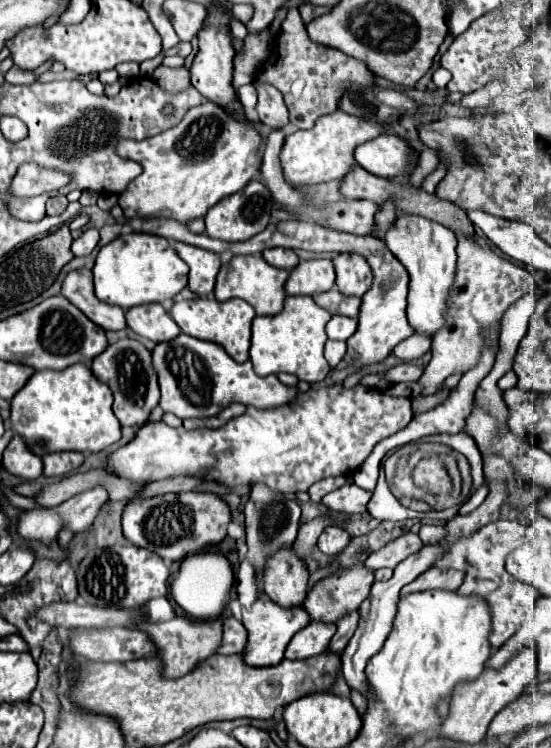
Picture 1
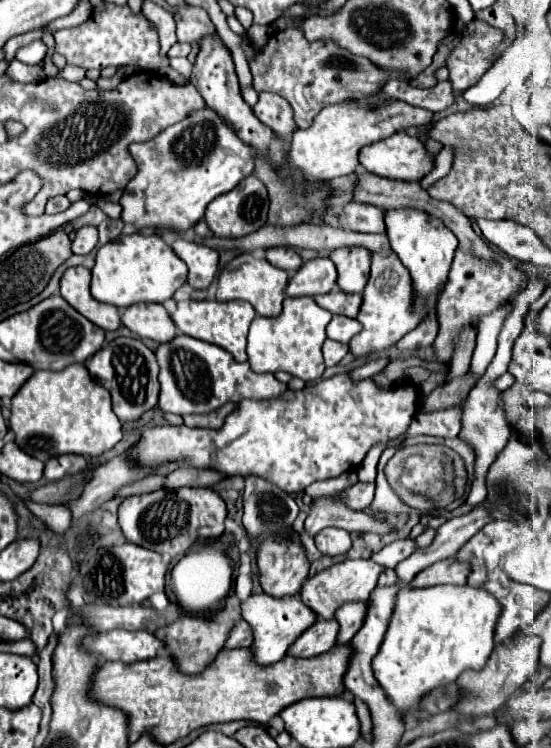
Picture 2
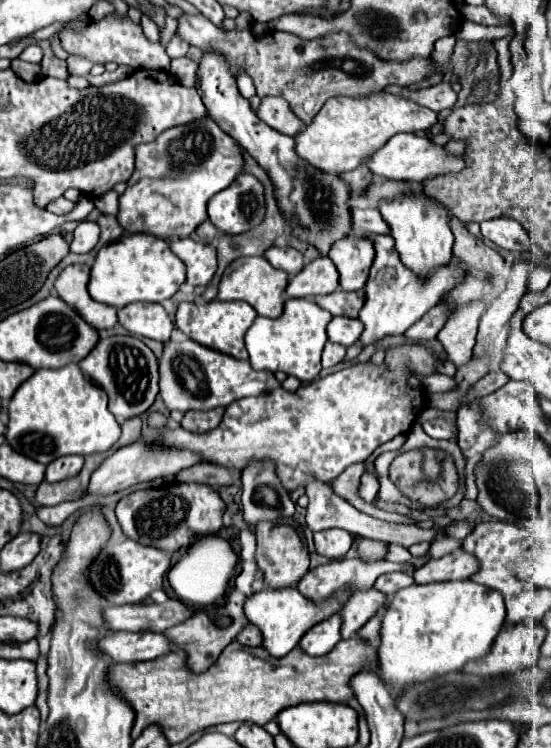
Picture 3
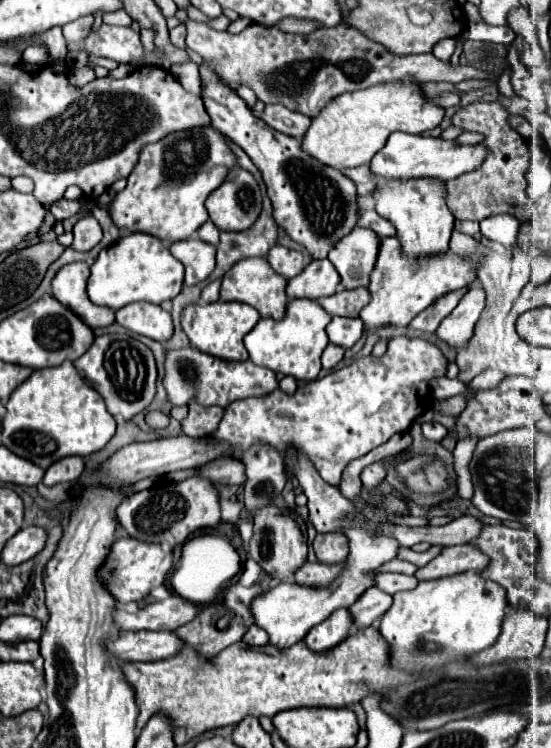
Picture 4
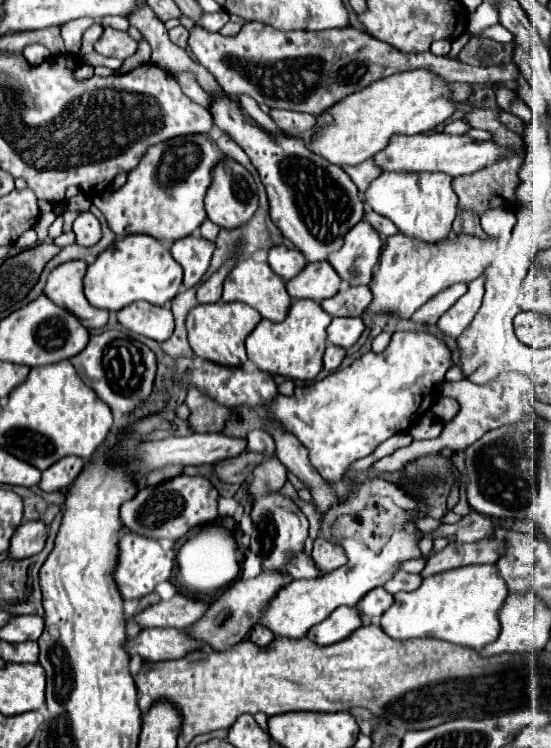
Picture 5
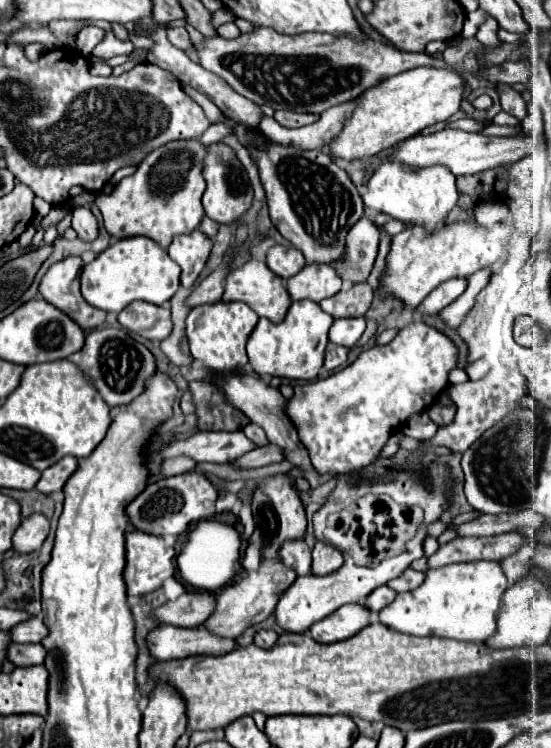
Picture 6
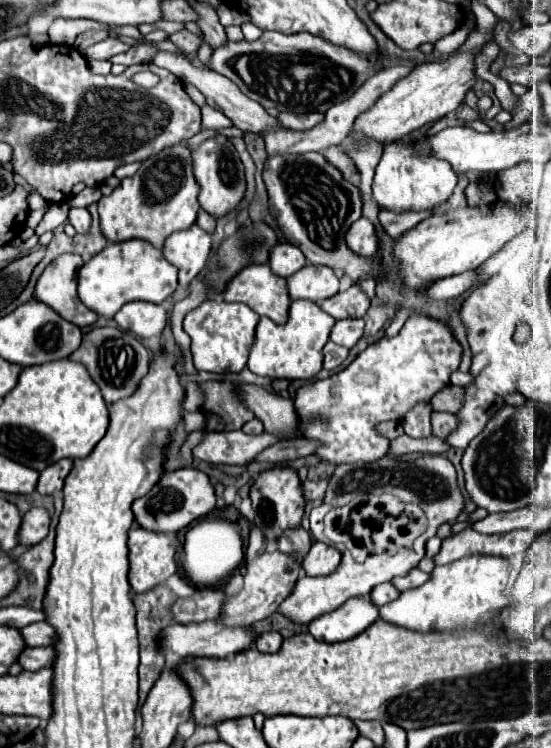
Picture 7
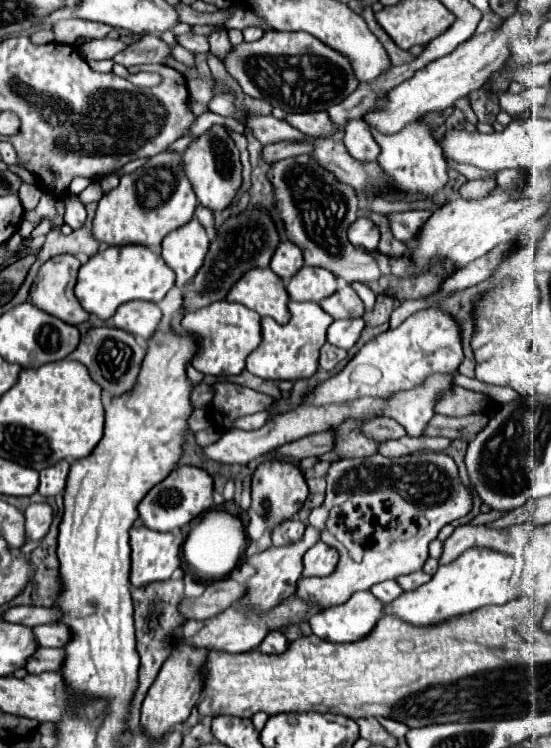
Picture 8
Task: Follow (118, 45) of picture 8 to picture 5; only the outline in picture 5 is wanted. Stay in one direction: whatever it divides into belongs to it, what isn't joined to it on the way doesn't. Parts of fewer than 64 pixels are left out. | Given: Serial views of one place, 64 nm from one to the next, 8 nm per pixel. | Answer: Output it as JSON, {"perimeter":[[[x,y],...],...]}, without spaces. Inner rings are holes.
{"perimeter":[[[104,28],[102,36],[94,44],[94,50],[102,56],[126,60],[138,50],[138,42],[128,32],[122,32],[116,28]]]}

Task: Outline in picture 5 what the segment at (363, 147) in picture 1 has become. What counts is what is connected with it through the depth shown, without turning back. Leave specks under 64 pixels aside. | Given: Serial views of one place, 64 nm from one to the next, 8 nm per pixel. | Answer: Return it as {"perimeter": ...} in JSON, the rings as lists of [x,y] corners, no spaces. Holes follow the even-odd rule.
{"perimeter":[[[396,134],[392,136],[390,144],[380,150],[374,156],[374,164],[382,172],[408,172],[408,174],[418,174],[418,172],[444,172],[452,178],[472,174],[476,170],[482,170],[484,166],[492,164],[500,156],[508,156],[510,152],[494,142],[476,142],[470,140],[468,136],[446,136],[446,134],[416,134],[416,136],[404,136]]]}

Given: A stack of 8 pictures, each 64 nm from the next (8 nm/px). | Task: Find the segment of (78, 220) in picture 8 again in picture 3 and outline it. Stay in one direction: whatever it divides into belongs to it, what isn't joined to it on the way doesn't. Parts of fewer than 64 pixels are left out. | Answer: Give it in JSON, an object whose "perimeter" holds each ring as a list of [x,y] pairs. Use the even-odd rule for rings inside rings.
{"perimeter":[[[84,220],[84,222],[80,222],[78,228],[74,230],[74,240],[72,240],[72,244],[70,244],[70,250],[76,252],[76,254],[86,254],[86,252],[90,252],[90,250],[96,246],[98,236],[100,236],[98,224]]]}

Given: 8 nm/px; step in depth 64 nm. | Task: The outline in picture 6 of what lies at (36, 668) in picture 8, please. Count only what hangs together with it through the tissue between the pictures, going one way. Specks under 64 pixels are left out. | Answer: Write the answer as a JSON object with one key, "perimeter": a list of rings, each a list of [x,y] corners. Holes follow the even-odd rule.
{"perimeter":[[[10,644],[6,658],[16,666],[34,666],[44,662],[44,648],[40,644]]]}

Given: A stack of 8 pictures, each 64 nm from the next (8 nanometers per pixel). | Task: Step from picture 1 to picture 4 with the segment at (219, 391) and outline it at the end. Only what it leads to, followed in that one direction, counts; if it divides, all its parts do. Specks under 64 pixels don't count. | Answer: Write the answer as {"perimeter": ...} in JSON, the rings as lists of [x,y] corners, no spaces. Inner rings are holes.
{"perimeter":[[[192,346],[166,352],[162,384],[166,388],[166,394],[172,406],[188,406],[194,400],[202,406],[222,406],[222,408],[232,404],[234,400],[264,396],[278,388],[276,374],[268,368],[254,366],[250,360],[246,362],[218,360],[216,356],[208,356],[206,352],[200,352],[198,348],[192,348]]]}

